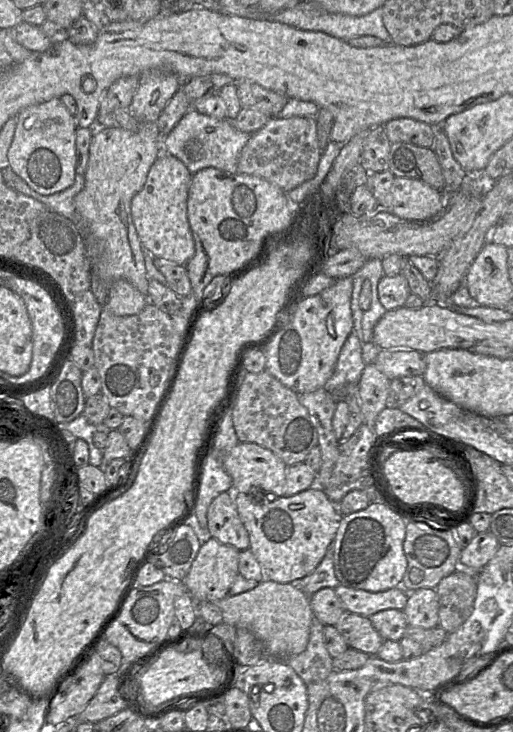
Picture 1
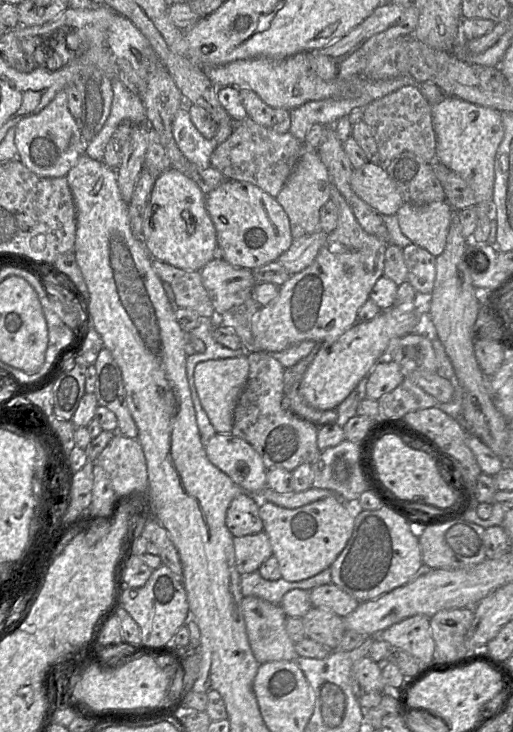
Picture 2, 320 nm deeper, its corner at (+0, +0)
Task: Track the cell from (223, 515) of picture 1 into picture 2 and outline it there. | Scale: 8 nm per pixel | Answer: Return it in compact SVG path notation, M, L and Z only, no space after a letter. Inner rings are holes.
M250 493L240 494L232 500L226 513L226 526L233 537L253 535L264 530L259 501Z

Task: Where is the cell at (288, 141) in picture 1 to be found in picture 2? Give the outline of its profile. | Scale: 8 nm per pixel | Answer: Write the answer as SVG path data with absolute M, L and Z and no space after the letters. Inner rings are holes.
M250 117L243 121L235 121L232 134L213 151L210 157L211 167L220 171L227 179L251 183L273 197L276 197L290 173L295 167L298 159L307 150L307 145L296 139L289 131L279 134L269 128L259 125Z

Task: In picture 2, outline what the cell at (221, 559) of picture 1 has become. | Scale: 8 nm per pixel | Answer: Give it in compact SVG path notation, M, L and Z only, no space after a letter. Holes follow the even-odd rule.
M265 531L234 537L233 543L236 569L240 575L258 571L260 566L273 555L271 543Z

